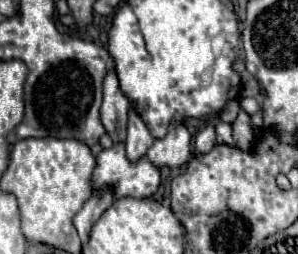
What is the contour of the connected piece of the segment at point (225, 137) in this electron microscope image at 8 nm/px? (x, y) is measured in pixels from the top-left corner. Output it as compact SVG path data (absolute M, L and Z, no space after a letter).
M219 123L215 127L217 131L217 143L225 143L225 145L233 145L233 137L231 137L231 125L229 123Z

